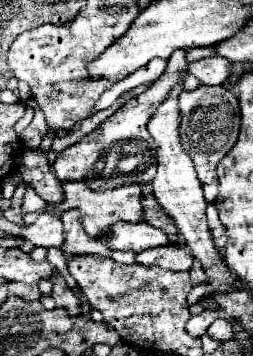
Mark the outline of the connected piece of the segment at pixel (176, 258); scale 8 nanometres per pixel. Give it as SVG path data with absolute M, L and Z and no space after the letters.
M178 242L178 244L170 244L170 248L154 248L154 250L146 250L142 254L138 254L136 262L142 264L158 264L166 270L190 270L194 256L190 254L188 246Z

